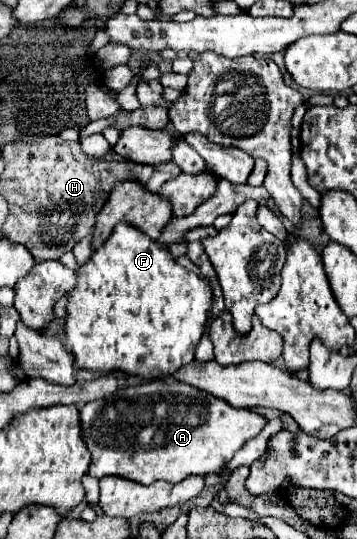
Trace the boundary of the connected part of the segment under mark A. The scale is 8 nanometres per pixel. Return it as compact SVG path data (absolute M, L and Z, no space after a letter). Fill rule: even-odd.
M160 379L152 383L122 387L112 397L82 405L80 425L82 439L92 453L92 477L102 479L114 475L132 479L142 485L152 485L154 481L180 483L188 475L218 473L248 439L254 439L260 433L260 429L266 425L266 419L250 409L234 409L226 401L208 395L188 383Z

